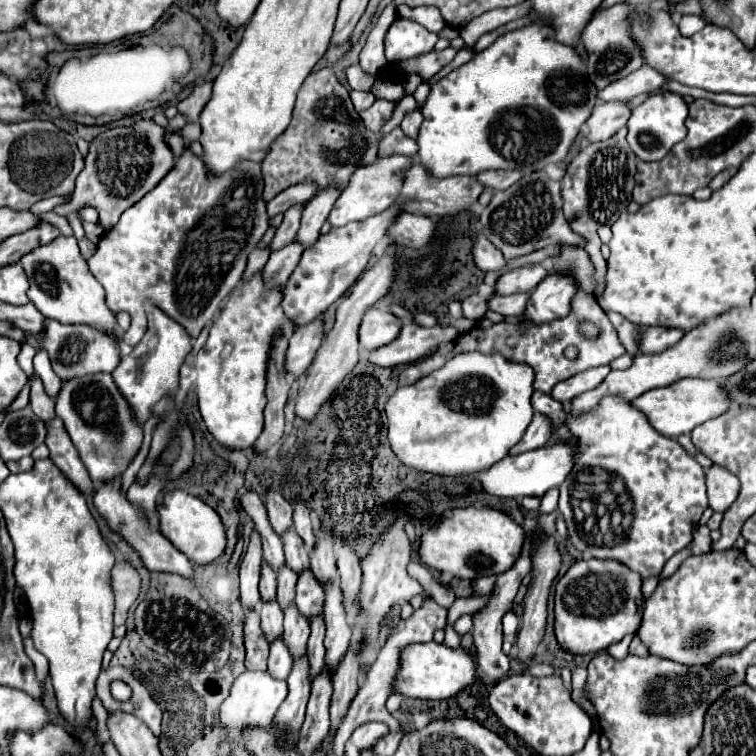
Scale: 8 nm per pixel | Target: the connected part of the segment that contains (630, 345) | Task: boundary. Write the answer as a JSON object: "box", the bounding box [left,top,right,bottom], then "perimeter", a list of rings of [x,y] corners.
{"box":[607,312,637,356],"perimeter":[[[607,312],[607,316],[609,316],[609,320],[611,320],[611,323],[616,328],[619,340],[623,342],[625,350],[631,356],[635,356],[637,354],[637,344],[635,344],[635,332],[637,332],[637,328],[635,328],[635,324],[625,320],[623,316],[619,316],[615,312]]]}

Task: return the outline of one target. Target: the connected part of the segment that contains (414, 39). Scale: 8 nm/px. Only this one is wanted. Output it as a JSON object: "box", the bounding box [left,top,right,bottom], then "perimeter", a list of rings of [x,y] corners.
{"box":[385,18,437,64],"perimeter":[[[395,18],[385,34],[385,56],[389,64],[411,60],[433,50],[437,34],[409,18]]]}

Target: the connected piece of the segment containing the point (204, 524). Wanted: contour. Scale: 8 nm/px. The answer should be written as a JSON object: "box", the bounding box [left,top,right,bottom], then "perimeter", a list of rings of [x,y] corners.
{"box":[159,490,225,564],"perimeter":[[[173,490],[169,494],[165,494],[163,504],[159,506],[159,522],[161,522],[161,532],[165,538],[169,538],[173,542],[173,546],[177,550],[181,550],[191,562],[197,564],[211,564],[213,560],[217,560],[223,550],[225,550],[225,528],[223,522],[219,518],[219,514],[207,506],[205,502],[201,502],[195,496],[189,496],[183,490]]]}

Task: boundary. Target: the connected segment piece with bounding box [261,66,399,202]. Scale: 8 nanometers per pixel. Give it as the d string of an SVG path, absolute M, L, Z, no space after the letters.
M329 66L311 72L299 90L291 124L283 134L275 138L261 162L265 200L273 200L281 190L301 180L315 180L319 188L337 182L347 184L357 168L373 162L383 134L393 130L393 126L397 124L399 118L395 114L387 122L387 126L381 128L381 132L367 130L351 104L349 90L337 80L335 72Z

